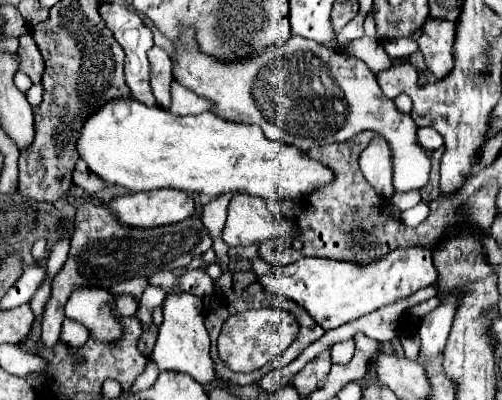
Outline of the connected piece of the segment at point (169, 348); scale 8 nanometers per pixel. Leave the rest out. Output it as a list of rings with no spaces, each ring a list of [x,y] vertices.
[[[167,294],[163,304],[163,324],[159,326],[157,344],[151,352],[153,362],[159,370],[191,374],[199,384],[225,382],[217,378],[213,370],[213,360],[209,358],[209,336],[203,324],[203,300],[193,294]]]

